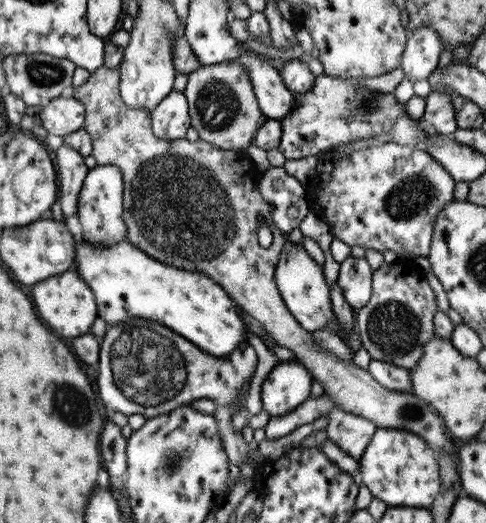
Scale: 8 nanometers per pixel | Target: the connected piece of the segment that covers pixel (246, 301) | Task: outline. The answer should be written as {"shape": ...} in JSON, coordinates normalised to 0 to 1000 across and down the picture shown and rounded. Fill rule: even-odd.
{"shape":[[[208,124],[195,132],[195,136],[185,138],[175,159],[146,170],[146,187],[156,189],[163,193],[163,197],[169,197],[169,205],[173,207],[175,229],[171,229],[169,245],[185,258],[185,268],[189,273],[185,296],[193,300],[198,315],[235,315],[239,321],[245,321],[245,327],[249,329],[253,352],[251,417],[259,434],[257,457],[263,463],[270,463],[282,476],[288,476],[294,484],[300,484],[307,491],[319,495],[319,499],[329,499],[340,507],[352,507],[364,514],[418,522],[430,530],[430,533],[436,533],[447,545],[453,545],[463,554],[463,560],[467,560],[467,564],[471,564],[481,579],[494,589],[498,598],[516,602],[519,610],[533,616],[537,627],[549,635],[549,642],[553,642],[553,646],[558,646],[570,662],[599,671],[603,681],[615,688],[613,696],[621,698],[630,706],[630,709],[642,721],[642,727],[652,727],[652,730],[660,734],[665,751],[677,757],[677,765],[685,767],[693,780],[704,782],[714,790],[733,793],[735,797],[745,797],[747,801],[767,809],[767,813],[772,813],[776,818],[827,820],[858,830],[874,847],[879,847],[881,855],[887,855],[887,859],[899,859],[899,862],[916,862],[916,866],[930,868],[934,857],[930,847],[924,847],[924,828],[918,824],[918,816],[914,815],[905,795],[881,771],[874,771],[874,767],[866,763],[858,763],[858,759],[850,757],[846,751],[805,750],[780,736],[776,728],[770,728],[753,707],[739,704],[726,690],[722,694],[693,690],[693,683],[689,683],[689,679],[681,679],[681,675],[669,675],[669,671],[660,671],[660,667],[652,667],[652,660],[644,660],[644,656],[640,656],[642,637],[628,633],[628,629],[619,629],[615,618],[611,618],[611,614],[599,606],[599,598],[591,595],[584,576],[578,572],[576,560],[568,551],[568,541],[564,539],[562,530],[566,505],[570,503],[574,486],[580,480],[580,468],[586,463],[586,449],[580,447],[578,442],[574,442],[556,421],[556,396],[537,377],[537,371],[531,367],[529,359],[529,350],[539,331],[529,323],[529,317],[521,312],[521,306],[506,294],[506,291],[502,287],[481,289],[455,285],[409,264],[399,270],[387,270],[383,264],[348,268],[323,266],[311,250],[309,210],[270,208],[267,205],[261,205],[247,187],[243,176],[243,155],[243,134],[224,132],[220,126]],[[533,411],[537,411],[539,419],[543,419],[541,426],[549,430],[560,449],[560,459],[549,474],[541,474],[529,467],[529,455],[525,447],[529,446],[529,430],[533,430],[533,423],[529,421]]]}

